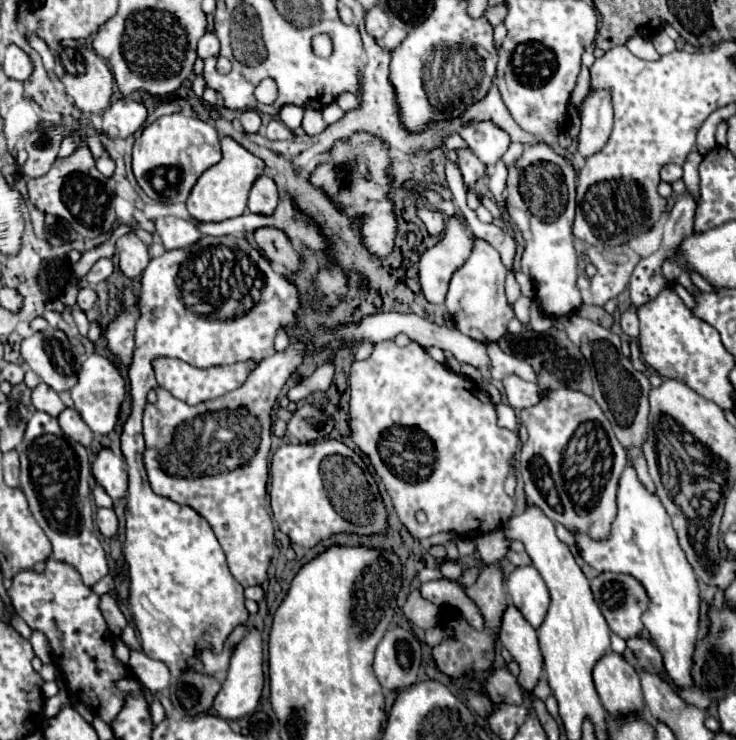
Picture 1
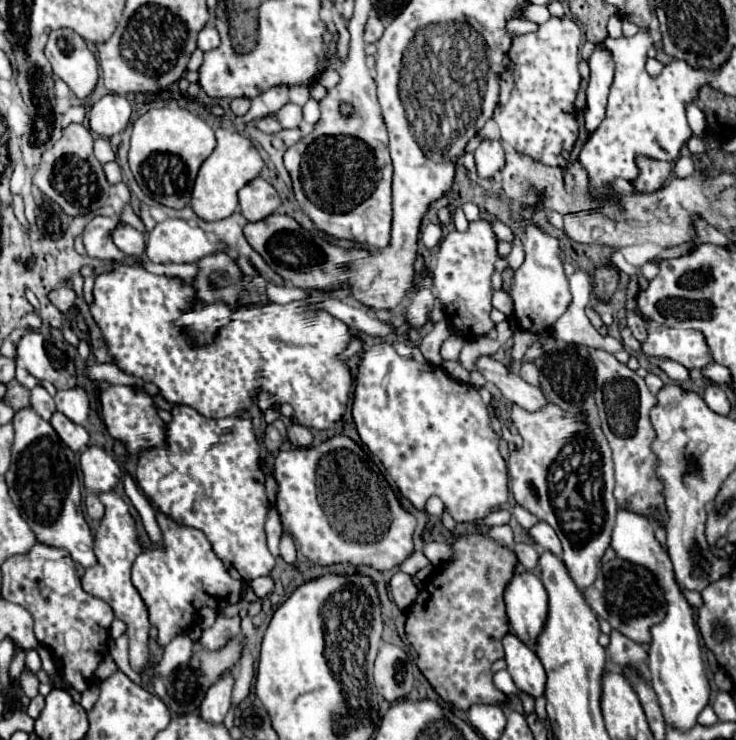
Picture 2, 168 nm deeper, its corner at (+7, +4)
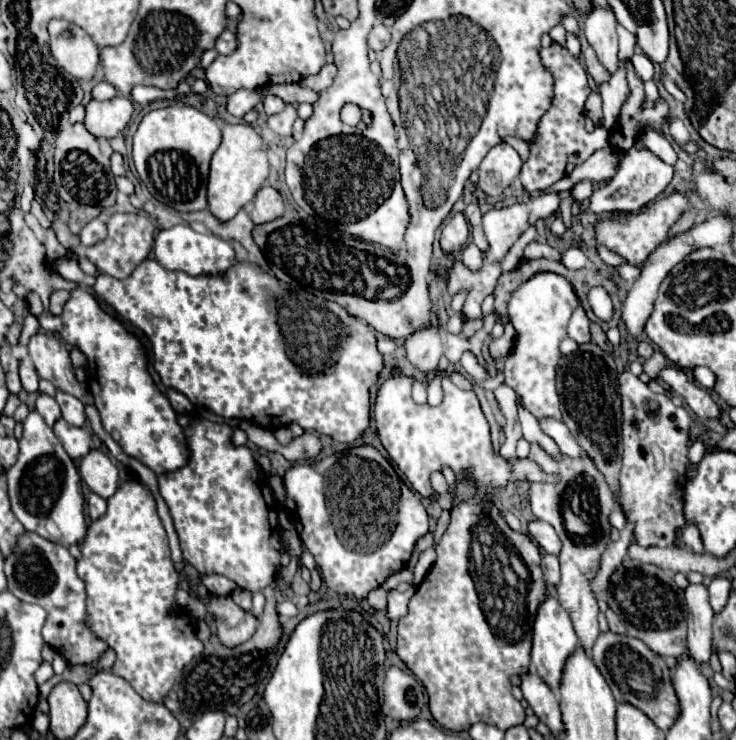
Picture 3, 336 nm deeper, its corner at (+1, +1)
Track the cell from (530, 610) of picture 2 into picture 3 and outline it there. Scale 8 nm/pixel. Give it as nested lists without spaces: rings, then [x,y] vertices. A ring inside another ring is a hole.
[[[545,596],[543,602],[541,602],[541,606],[539,606],[535,624],[533,624],[531,662],[533,662],[535,670],[537,670],[537,674],[543,676],[543,682],[545,682],[549,688],[553,688],[553,690],[559,688],[559,684],[561,684],[561,674],[563,674],[567,656],[571,656],[571,652],[575,652],[575,648],[577,648],[577,636],[575,636],[575,632],[573,632],[569,614],[561,608],[561,604],[559,604],[557,598]]]

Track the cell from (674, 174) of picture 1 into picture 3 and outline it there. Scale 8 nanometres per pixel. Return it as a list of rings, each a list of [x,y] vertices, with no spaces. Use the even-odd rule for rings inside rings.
[[[627,150],[623,154],[623,160],[617,168],[617,174],[603,186],[599,186],[593,196],[589,198],[589,212],[595,214],[603,214],[603,212],[615,212],[615,210],[625,210],[625,212],[635,212],[639,208],[643,208],[645,204],[649,204],[651,200],[655,200],[657,196],[661,196],[667,188],[667,184],[673,178],[673,166],[665,164],[661,158],[657,158],[653,152],[649,150]]]

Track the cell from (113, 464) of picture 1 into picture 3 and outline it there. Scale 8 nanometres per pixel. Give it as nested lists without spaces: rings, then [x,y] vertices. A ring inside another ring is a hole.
[[[91,450],[87,456],[83,456],[79,464],[79,474],[85,484],[105,500],[113,496],[119,486],[117,466],[101,450]]]

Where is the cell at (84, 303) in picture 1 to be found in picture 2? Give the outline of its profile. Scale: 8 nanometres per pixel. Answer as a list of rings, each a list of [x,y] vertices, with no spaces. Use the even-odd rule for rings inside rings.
[[[59,287],[59,289],[55,289],[55,291],[49,293],[49,299],[51,299],[51,303],[53,303],[61,313],[67,313],[67,311],[75,305],[77,295],[75,295],[73,289],[69,289],[69,287]]]

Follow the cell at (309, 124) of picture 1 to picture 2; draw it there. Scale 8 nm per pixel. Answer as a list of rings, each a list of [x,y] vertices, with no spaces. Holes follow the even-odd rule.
[[[287,103],[281,107],[281,111],[275,115],[277,121],[285,127],[285,129],[293,129],[293,127],[299,127],[303,115],[301,115],[301,107],[295,105],[295,103]]]

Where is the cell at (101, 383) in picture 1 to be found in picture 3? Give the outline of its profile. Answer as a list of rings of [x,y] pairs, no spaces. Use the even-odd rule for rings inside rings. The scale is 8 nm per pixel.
[[[57,392],[55,394],[55,400],[61,408],[61,414],[63,414],[63,420],[67,420],[69,424],[73,426],[83,426],[85,424],[85,406],[81,400],[77,400],[75,396],[67,394],[67,392]]]

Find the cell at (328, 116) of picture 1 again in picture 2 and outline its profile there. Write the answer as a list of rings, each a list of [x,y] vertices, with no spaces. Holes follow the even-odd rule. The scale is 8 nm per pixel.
[[[309,99],[305,105],[303,105],[303,119],[309,123],[309,125],[315,125],[319,121],[319,103],[315,99]]]

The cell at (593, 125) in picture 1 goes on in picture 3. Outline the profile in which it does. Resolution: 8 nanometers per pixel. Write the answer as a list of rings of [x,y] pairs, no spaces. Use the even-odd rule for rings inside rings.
[[[593,2],[593,8],[583,16],[583,30],[597,52],[601,64],[613,74],[617,70],[619,58],[617,58],[617,32],[615,32],[617,20],[611,8],[603,8]]]

